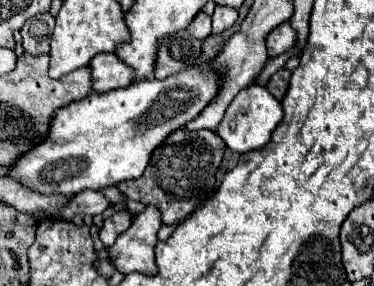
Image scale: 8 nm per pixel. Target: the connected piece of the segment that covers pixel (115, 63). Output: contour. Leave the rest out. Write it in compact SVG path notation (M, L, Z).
M100 53L90 61L92 91L106 93L112 89L128 87L134 81L134 73L114 53Z

